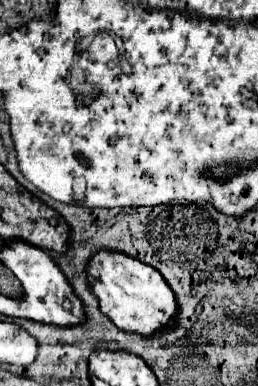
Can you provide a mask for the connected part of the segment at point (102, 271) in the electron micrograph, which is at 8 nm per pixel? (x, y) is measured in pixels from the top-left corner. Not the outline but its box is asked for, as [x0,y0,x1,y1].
[87,250,179,338]

